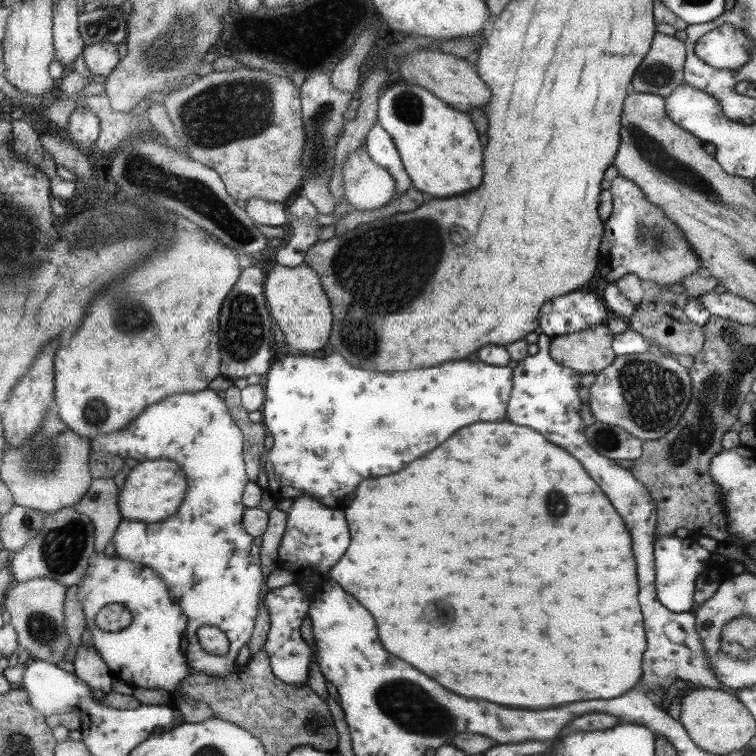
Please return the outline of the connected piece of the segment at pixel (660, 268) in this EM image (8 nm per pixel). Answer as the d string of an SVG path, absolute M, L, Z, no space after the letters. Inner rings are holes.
M622 175L607 186L613 196L612 215L605 221L605 234L601 245L602 278L616 283L626 274L634 274L646 286L677 289L688 276L703 272L700 258L685 239L683 230L671 222L656 203L648 201L640 186Z

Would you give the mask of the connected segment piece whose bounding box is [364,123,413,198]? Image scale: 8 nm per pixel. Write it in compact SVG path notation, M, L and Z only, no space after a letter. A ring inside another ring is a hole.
M376 123L368 131L364 148L378 165L384 167L388 173L392 174L392 177L396 178L396 193L392 197L400 196L412 187L413 183L401 161L400 153L384 127Z

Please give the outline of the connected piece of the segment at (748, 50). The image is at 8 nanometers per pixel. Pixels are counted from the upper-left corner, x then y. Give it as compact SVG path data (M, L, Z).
M722 24L697 40L695 53L717 69L738 69L752 57L751 34L732 24Z

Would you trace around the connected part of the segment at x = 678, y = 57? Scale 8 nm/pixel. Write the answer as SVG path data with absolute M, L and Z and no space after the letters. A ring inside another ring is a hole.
M655 34L651 50L644 57L639 70L636 70L635 78L632 78L631 84L628 86L630 92L642 92L644 94L658 94L667 97L683 83L683 74L687 52L685 41L674 36L666 36L666 34Z

